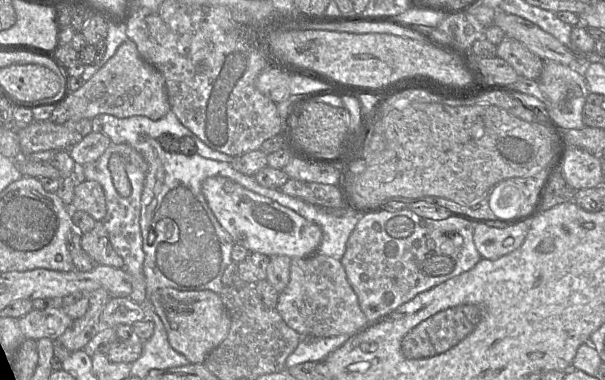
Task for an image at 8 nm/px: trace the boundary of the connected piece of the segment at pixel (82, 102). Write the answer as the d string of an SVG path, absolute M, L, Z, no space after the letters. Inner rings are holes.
M127 39L93 77L66 100L68 124L81 119L93 119L101 114L117 118L145 116L153 121L163 118L170 110L166 83L162 74L140 56L136 44Z

